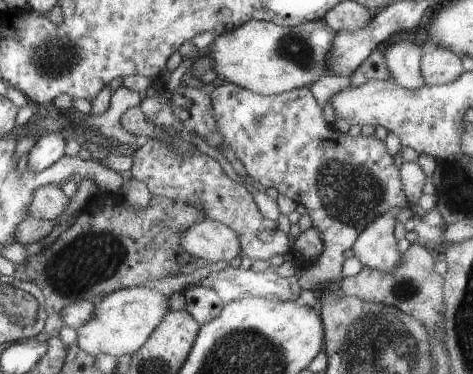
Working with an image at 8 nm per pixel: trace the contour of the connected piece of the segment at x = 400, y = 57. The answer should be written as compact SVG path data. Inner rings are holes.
M401 40L390 46L383 45L384 57L389 66L389 72L403 88L419 90L427 86L422 74L422 58L426 51L423 46L417 46L411 40Z

